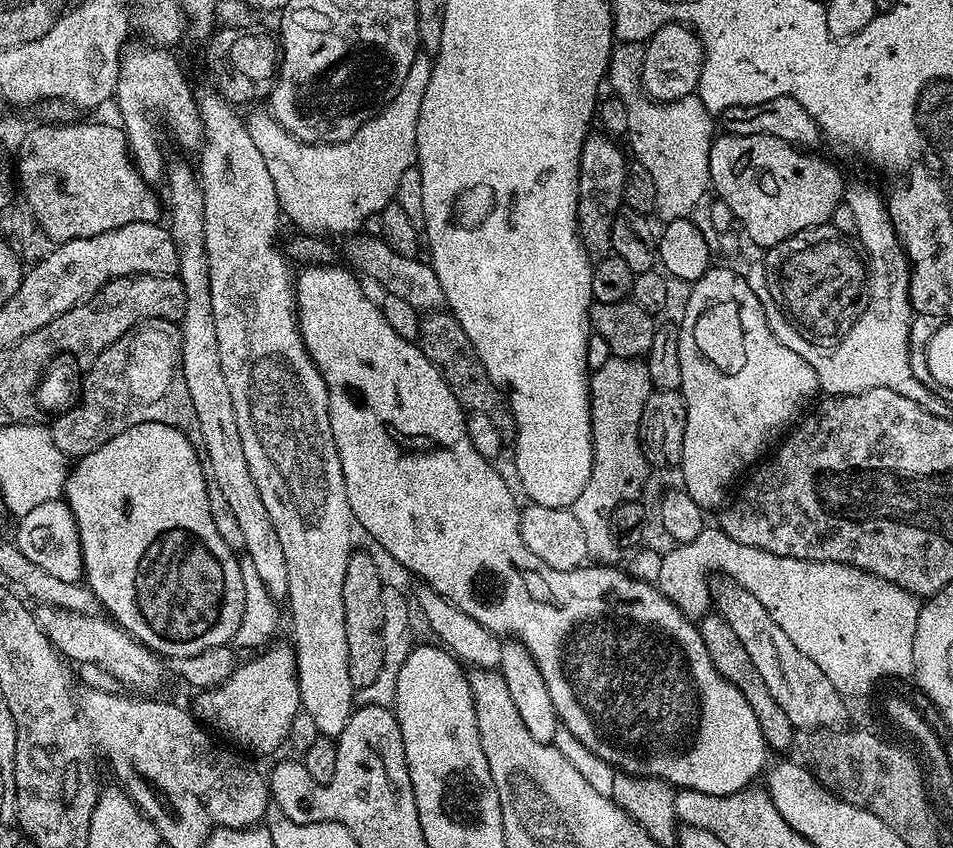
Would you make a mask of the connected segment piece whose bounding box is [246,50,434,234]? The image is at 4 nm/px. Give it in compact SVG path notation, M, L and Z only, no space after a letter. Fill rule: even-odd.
M423 50L417 52L414 62L410 62L410 74L406 74L406 82L400 87L400 93L385 108L369 118L354 135L340 144L303 144L294 139L272 117L271 111L247 113L246 123L250 130L250 139L253 140L255 148L262 153L266 170L270 170L270 178L274 178L274 190L280 199L281 213L287 219L289 216L300 227L297 229L301 233L359 233L368 216L375 217L387 204L395 201L402 174L406 174L406 170L417 163L418 110L422 110L422 94L426 94L433 63L433 57L429 53Z

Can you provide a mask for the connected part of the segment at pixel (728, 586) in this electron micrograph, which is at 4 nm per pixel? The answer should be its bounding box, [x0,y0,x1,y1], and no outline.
[710,579,845,729]

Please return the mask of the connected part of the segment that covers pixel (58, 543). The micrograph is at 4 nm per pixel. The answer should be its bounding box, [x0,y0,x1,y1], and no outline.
[14,499,84,583]

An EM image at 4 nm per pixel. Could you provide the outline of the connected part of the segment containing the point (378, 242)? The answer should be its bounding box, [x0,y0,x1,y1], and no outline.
[344,235,445,312]

